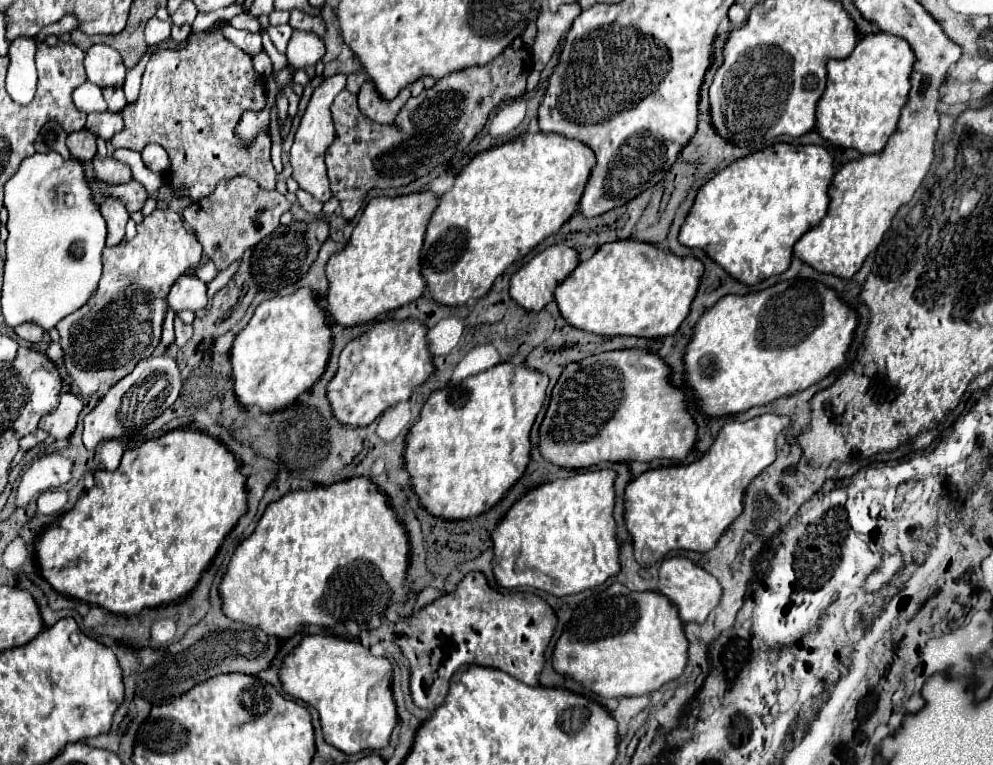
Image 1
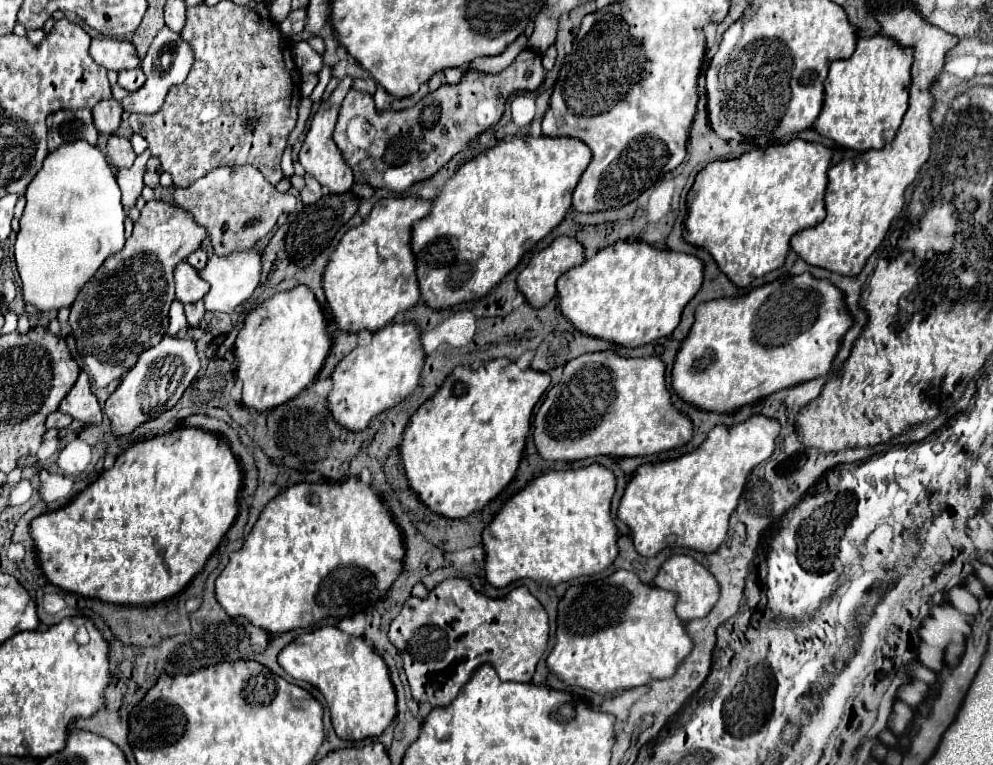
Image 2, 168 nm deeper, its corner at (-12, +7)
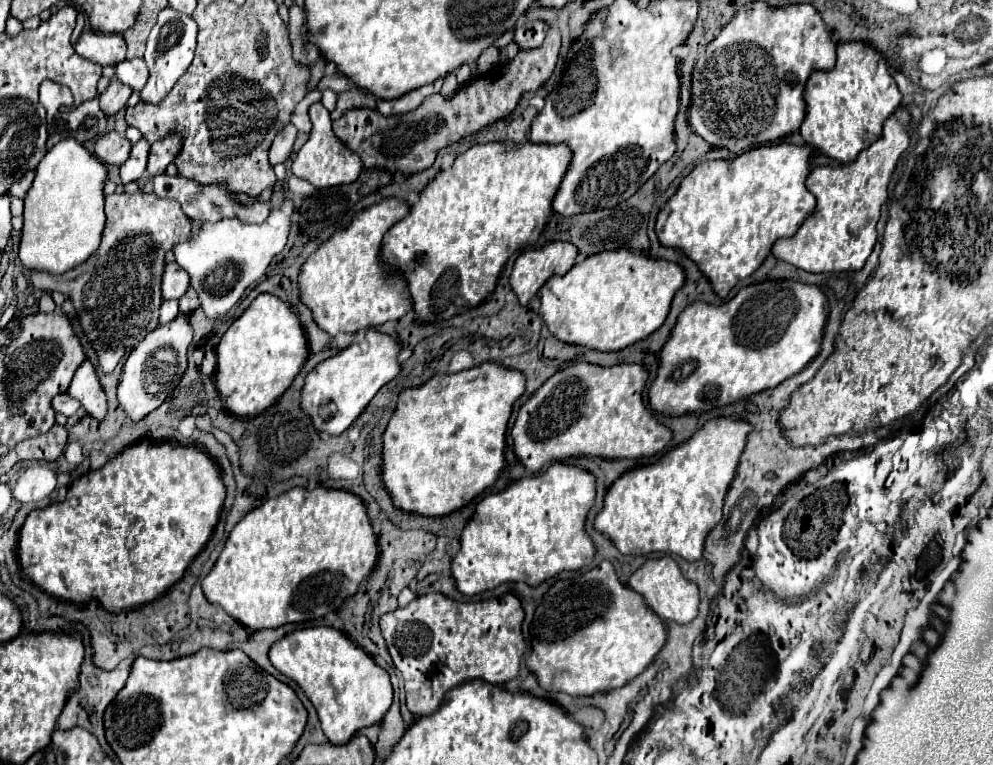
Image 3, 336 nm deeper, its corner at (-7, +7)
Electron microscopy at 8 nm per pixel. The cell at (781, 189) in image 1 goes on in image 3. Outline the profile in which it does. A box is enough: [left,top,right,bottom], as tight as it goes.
[655,144,815,298]

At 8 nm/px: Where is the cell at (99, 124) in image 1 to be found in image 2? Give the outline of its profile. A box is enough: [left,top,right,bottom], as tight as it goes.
[122,26,194,114]

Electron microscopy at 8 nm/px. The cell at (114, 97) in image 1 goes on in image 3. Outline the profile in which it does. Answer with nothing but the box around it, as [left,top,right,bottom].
[115,58,149,90]

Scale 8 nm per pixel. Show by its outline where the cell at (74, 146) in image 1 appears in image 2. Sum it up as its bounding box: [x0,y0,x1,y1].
[92,98,122,132]

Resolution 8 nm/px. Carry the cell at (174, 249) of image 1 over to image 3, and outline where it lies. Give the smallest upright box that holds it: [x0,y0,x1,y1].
[29,192,191,374]

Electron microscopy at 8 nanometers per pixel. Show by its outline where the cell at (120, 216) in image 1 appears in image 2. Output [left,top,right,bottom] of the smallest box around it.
[116,150,150,210]

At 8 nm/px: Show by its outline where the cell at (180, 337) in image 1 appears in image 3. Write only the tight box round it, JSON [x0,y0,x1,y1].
[179,288,199,316]

